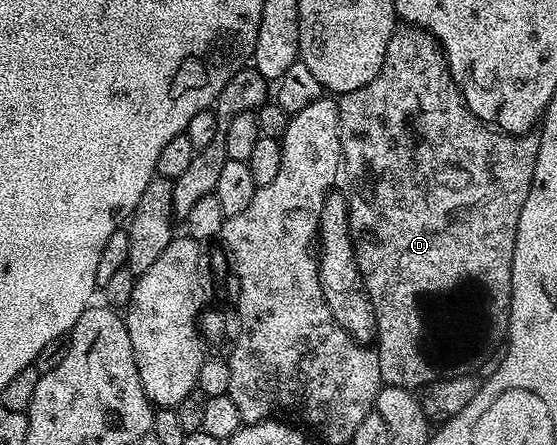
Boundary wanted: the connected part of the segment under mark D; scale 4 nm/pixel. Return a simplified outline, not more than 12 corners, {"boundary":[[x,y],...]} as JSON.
{"boundary":[[402,25],[337,100],[387,387],[510,333],[539,136]]}

